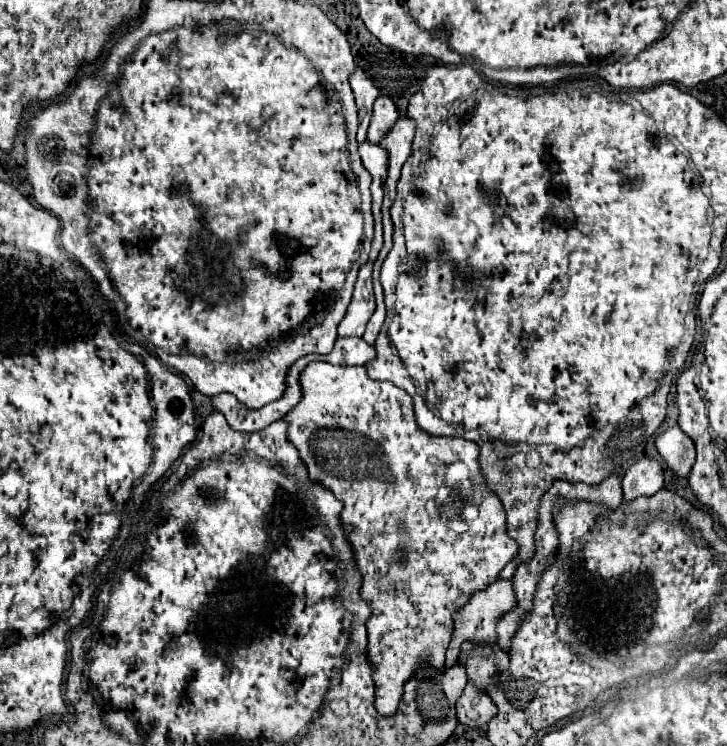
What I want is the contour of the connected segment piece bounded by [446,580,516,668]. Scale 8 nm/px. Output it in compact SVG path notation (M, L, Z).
M498 580L496 584L488 586L484 592L476 592L476 596L472 596L472 600L456 614L456 632L452 636L452 642L448 646L446 652L446 668L452 668L460 654L462 654L462 644L474 642L474 644L496 644L498 642L498 634L496 634L496 624L498 620L516 608L516 596L514 596L514 588L512 588L512 580Z

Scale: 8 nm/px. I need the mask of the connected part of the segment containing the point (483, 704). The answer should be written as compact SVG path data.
M466 684L464 694L456 702L458 722L466 724L470 728L478 728L488 724L496 716L496 706L492 704L490 696L480 692L478 688L472 688L472 684Z

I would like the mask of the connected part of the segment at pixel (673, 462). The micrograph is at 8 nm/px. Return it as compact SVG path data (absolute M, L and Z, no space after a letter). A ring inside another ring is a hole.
M672 426L666 432L662 432L654 444L658 454L664 458L664 462L676 476L686 478L690 474L696 450L692 440L686 438L678 426Z

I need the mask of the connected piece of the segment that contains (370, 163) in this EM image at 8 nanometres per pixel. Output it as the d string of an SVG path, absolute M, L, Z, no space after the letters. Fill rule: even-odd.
M368 142L360 144L360 156L364 168L372 174L372 212L374 212L374 240L372 240L372 252L370 252L370 262L376 260L380 248L382 248L382 198L384 198L384 180L388 172L388 162L386 162L386 152L380 146L372 146Z

